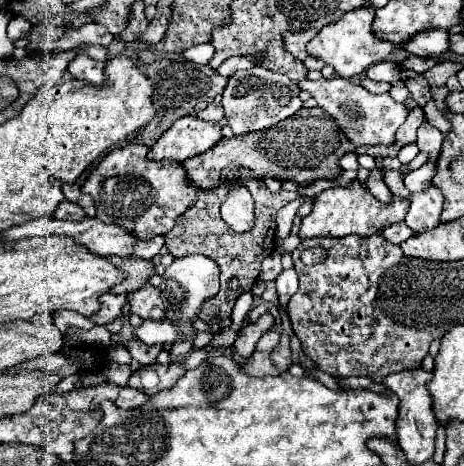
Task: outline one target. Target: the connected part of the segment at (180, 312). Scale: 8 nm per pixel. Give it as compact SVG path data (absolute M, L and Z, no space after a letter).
M190 254L190 256L182 256L182 258L176 258L162 274L162 284L160 284L160 290L162 290L162 298L164 302L168 304L168 308L172 310L172 318L176 320L176 324L180 326L180 330L184 330L184 334L190 334L194 328L192 328L192 322L188 318L196 316L202 302L206 298L212 298L218 288L220 288L220 280L218 280L218 266L214 260L206 258L206 256L198 256L198 254Z

